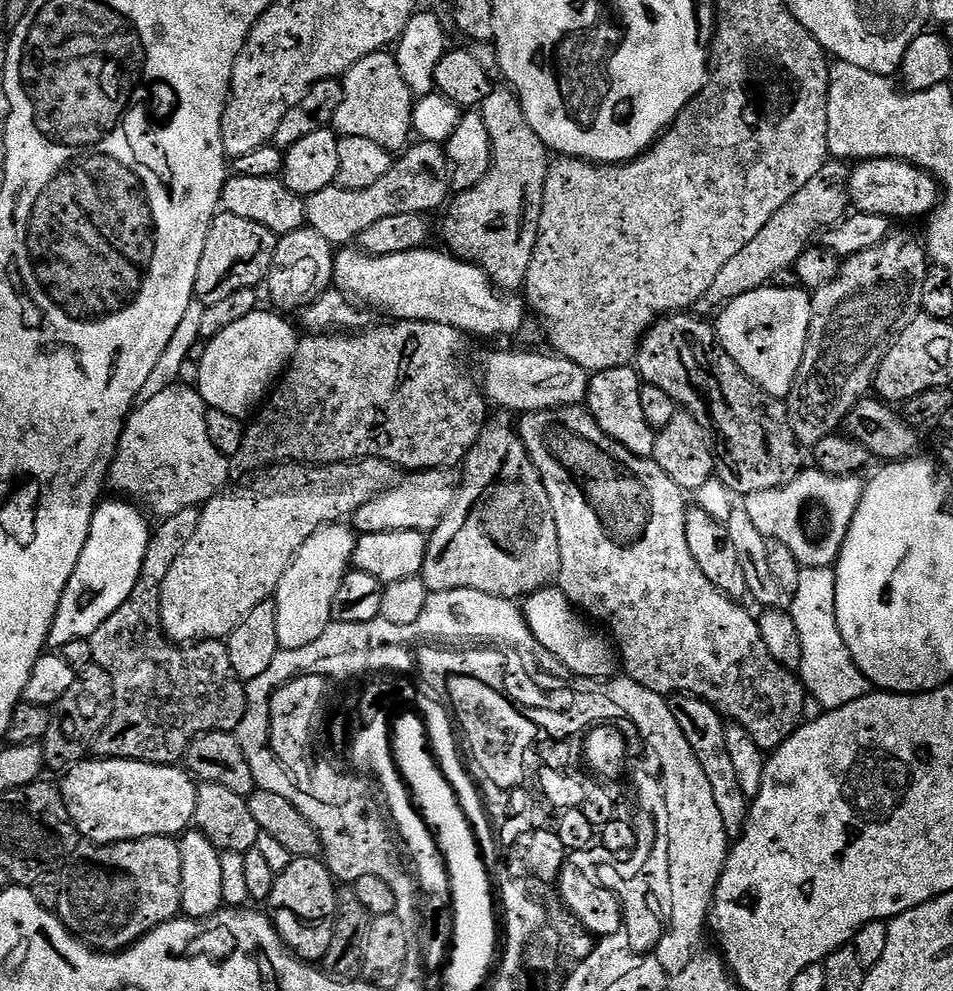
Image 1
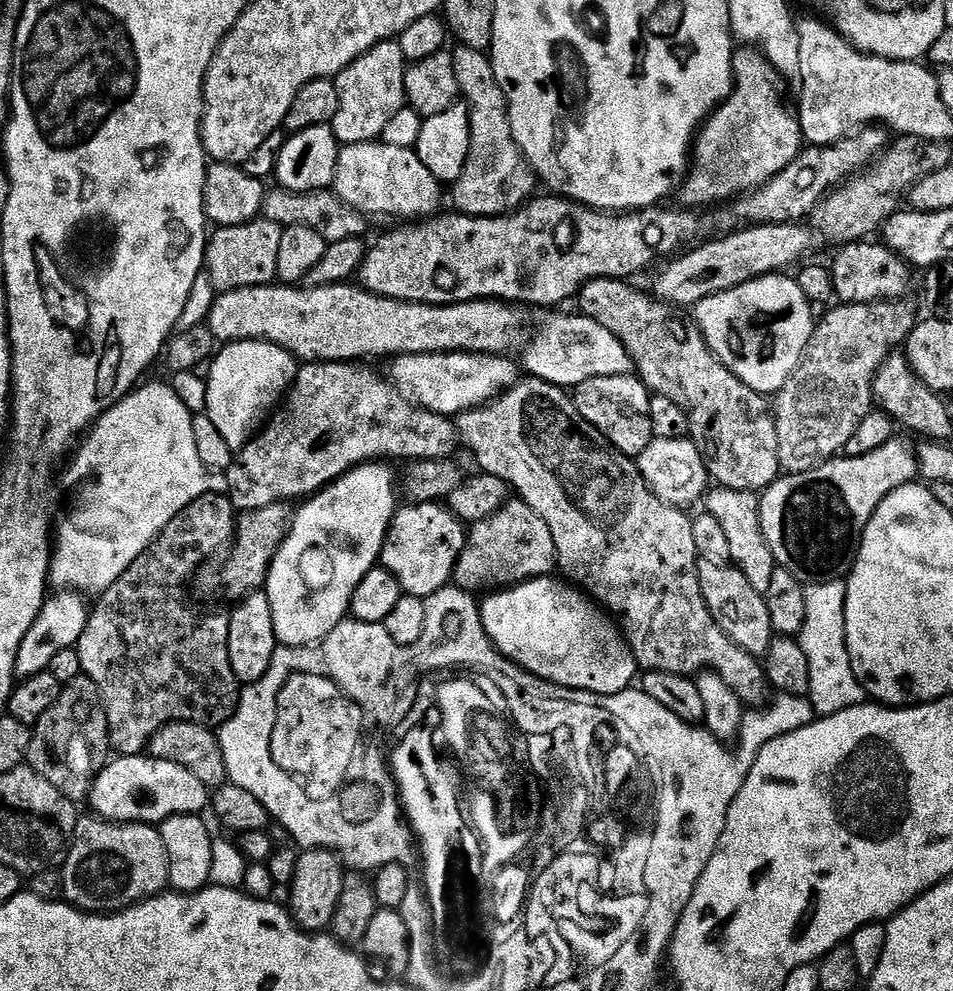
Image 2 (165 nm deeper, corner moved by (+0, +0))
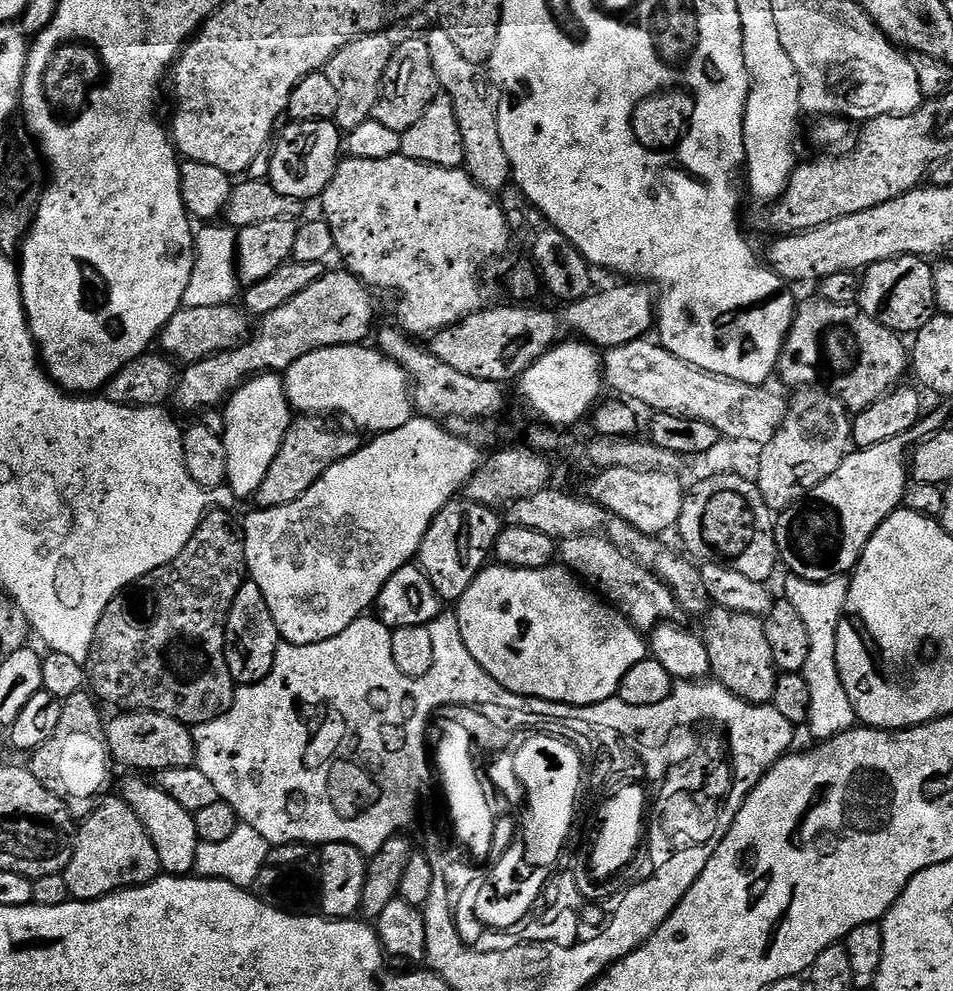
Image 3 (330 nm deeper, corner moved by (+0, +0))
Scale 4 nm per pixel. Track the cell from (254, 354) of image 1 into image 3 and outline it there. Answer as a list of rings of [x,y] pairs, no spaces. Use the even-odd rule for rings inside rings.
[[[262,372],[245,380],[223,405],[224,428],[222,435],[226,446],[226,481],[227,491],[232,491],[238,499],[255,497],[258,486],[266,478],[274,458],[278,458],[278,450],[282,446],[282,438],[286,438],[288,427],[294,419],[294,409],[284,389],[284,381],[277,373]]]

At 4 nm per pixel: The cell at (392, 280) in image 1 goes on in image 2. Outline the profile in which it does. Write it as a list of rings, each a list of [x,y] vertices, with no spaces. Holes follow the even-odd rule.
[[[548,310],[536,324],[536,333],[531,333],[523,349],[522,368],[529,377],[544,380],[565,390],[575,389],[587,379],[604,378],[607,375],[626,375],[634,365],[626,346],[606,326],[594,322],[589,316],[575,314],[563,316],[560,310]]]

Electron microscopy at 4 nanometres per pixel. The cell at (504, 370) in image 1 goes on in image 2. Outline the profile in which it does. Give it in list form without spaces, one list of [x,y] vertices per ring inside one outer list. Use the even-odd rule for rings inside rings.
[[[435,352],[417,356],[397,356],[391,361],[390,379],[419,407],[439,416],[459,417],[471,408],[490,404],[497,396],[513,388],[521,379],[517,361],[508,356],[483,356],[477,352]]]

